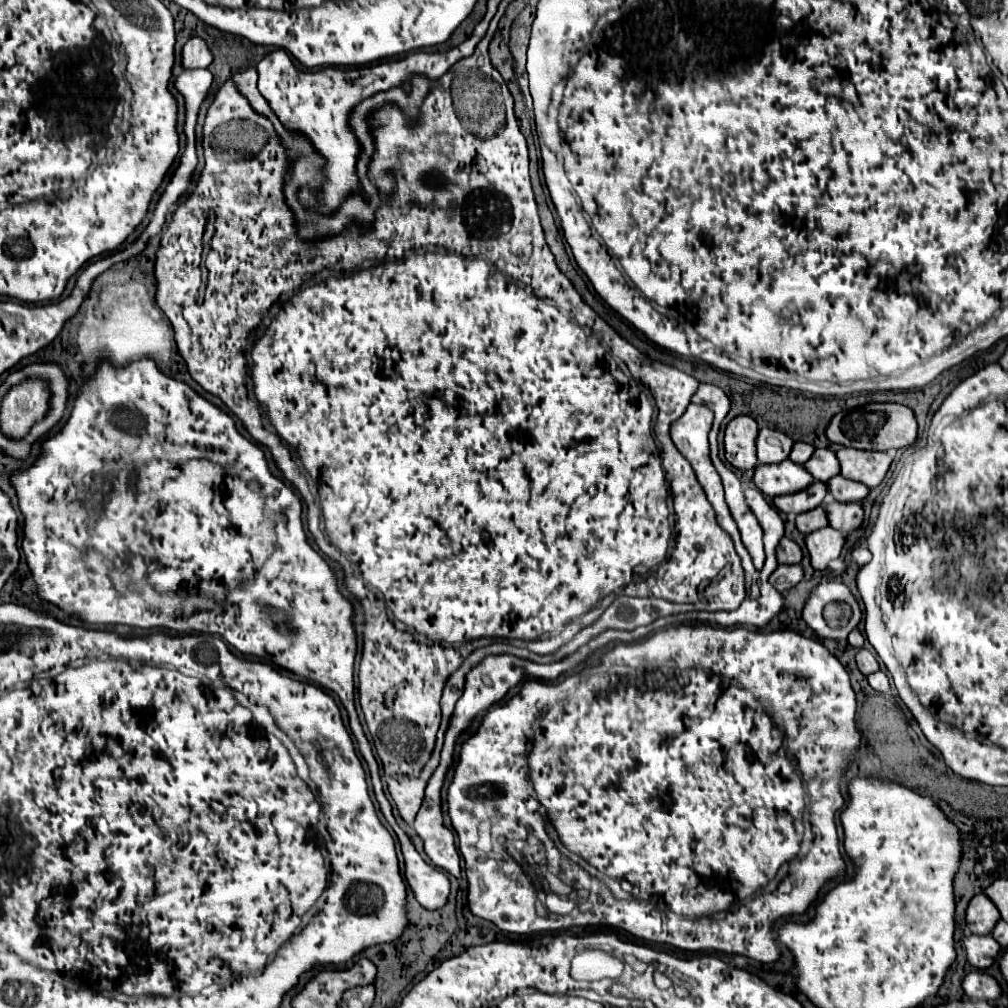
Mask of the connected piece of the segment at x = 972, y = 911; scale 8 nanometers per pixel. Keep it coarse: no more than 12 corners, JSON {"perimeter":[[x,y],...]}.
{"perimeter":[[983,893],[967,907],[967,927],[991,935],[999,909]]}

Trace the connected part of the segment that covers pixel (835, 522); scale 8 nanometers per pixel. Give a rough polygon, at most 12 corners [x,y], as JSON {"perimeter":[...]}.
{"perimeter":[[827,503],[829,525],[843,535],[863,525],[863,503]]}

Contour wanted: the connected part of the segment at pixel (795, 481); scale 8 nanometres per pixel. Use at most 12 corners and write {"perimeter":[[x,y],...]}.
{"perimeter":[[783,461],[757,465],[753,483],[763,495],[807,489],[813,475]]}

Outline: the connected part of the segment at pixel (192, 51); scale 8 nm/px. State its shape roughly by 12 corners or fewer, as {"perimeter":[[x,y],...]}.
{"perimeter":[[191,37],[183,47],[183,67],[209,67],[213,53],[207,41]]}

